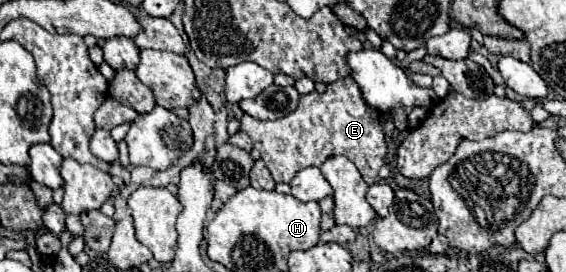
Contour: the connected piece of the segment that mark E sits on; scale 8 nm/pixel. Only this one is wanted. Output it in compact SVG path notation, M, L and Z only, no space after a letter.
M351 77L327 85L323 95L317 91L301 95L297 109L281 119L259 121L243 115L241 131L245 131L261 151L261 159L271 171L275 183L289 183L297 171L305 167L321 167L327 157L343 155L355 163L367 185L375 185L379 183L377 173L387 155L383 115L365 103L361 89Z

